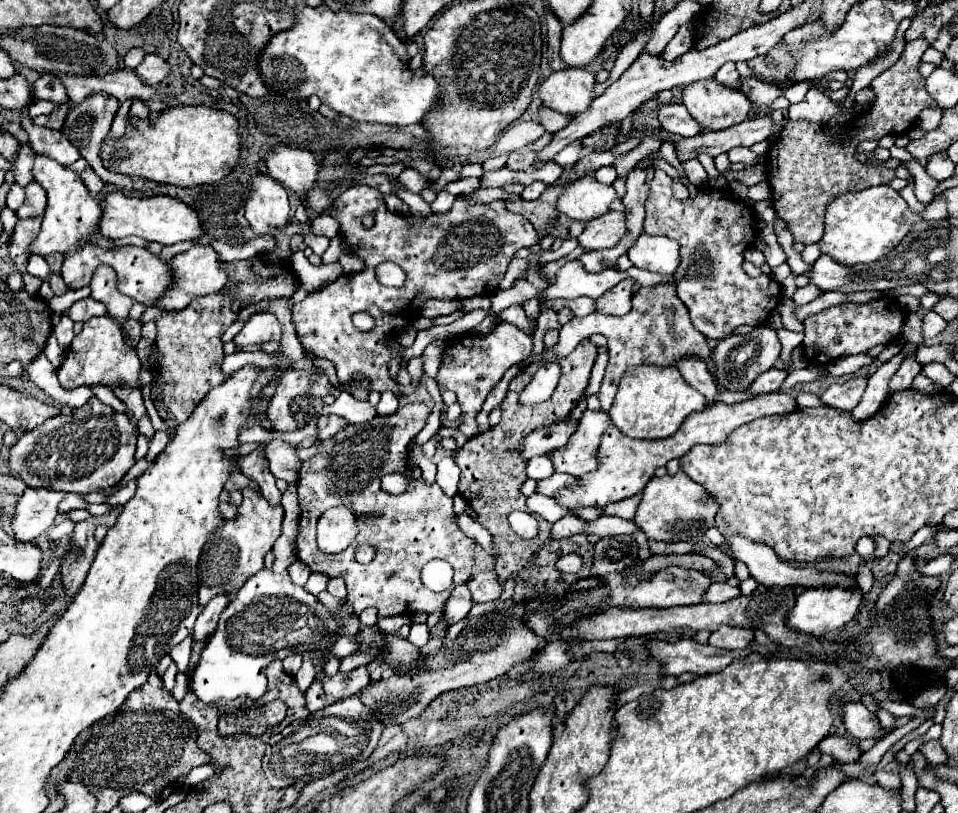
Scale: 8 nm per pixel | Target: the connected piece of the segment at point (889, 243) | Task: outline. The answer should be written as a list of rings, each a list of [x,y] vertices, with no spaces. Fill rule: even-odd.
[[[876,186],[862,192],[840,194],[826,210],[826,232],[820,240],[820,252],[844,266],[868,264],[890,252],[908,234],[912,222],[922,220],[910,212],[900,192],[888,186]]]

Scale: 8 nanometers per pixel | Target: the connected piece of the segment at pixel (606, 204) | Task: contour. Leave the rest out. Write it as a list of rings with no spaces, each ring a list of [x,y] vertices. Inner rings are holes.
[[[584,176],[572,182],[558,198],[556,208],[572,220],[594,220],[610,210],[616,192],[608,184],[600,184],[594,176]]]

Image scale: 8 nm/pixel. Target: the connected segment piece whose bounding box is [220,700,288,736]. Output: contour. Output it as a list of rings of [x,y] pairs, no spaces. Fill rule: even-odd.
[[[272,700],[262,706],[255,705],[248,710],[248,718],[220,718],[220,732],[236,734],[236,732],[250,732],[254,736],[262,736],[264,730],[278,724],[287,714],[288,707],[282,700]]]

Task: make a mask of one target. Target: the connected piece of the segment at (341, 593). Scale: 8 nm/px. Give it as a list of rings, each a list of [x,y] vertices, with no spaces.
[[[330,578],[330,582],[328,582],[328,592],[332,594],[332,596],[336,596],[336,598],[346,598],[346,584],[344,584],[344,580],[342,578]]]

